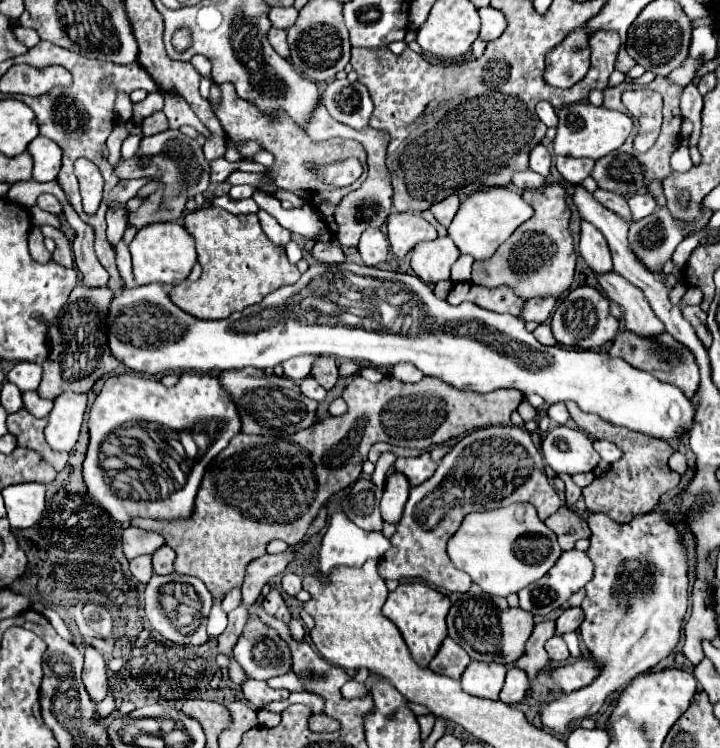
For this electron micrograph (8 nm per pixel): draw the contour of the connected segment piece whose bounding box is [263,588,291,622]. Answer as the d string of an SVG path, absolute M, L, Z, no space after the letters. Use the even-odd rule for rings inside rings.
M271 588L271 592L265 596L263 600L263 608L267 610L267 614L273 614L275 618L281 618L283 622L289 622L291 620L291 614L289 614L289 608L281 596L279 590Z

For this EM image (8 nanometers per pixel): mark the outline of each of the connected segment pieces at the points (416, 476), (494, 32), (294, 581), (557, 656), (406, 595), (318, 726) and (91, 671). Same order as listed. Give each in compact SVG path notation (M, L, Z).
M425 452L419 458L397 458L397 462L395 462L393 468L397 472L405 474L407 480L411 482L411 486L419 486L421 482L429 480L435 474L437 464L431 460L429 452Z
M491 6L479 8L479 16L481 16L481 22L483 22L481 24L481 34L479 34L481 40L489 42L489 40L499 38L505 32L507 20L505 20L505 14L501 10L491 8Z
M291 572L285 574L283 576L283 592L295 596L299 590L301 590L301 578L297 574L291 574Z
M553 636L551 640L547 640L545 644L547 648L547 654L553 662L561 662L561 660L567 660L569 658L569 650L567 650L567 644L563 642L561 636Z
M401 582L395 592L389 592L389 598L383 606L383 614L399 628L411 658L421 666L429 668L429 662L433 660L433 654L437 654L441 642L447 638L447 626L445 616L451 608L451 602L445 594L439 590L423 584L423 582Z
M314 714L309 718L309 728L312 732L331 732L337 730L339 722L325 716L325 714Z
M87 642L85 644L85 666L83 666L83 684L93 702L101 702L107 696L107 666L103 656Z

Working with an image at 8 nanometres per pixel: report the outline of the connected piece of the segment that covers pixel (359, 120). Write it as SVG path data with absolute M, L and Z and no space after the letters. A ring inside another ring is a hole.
M333 80L325 86L321 96L329 114L341 124L347 124L355 130L367 126L373 112L373 102L363 84L355 82L341 88L341 80Z

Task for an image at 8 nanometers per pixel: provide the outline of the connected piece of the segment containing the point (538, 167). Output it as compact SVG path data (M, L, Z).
M537 144L531 150L531 160L529 160L529 168L541 176L549 176L549 168L551 168L551 154L543 144Z

